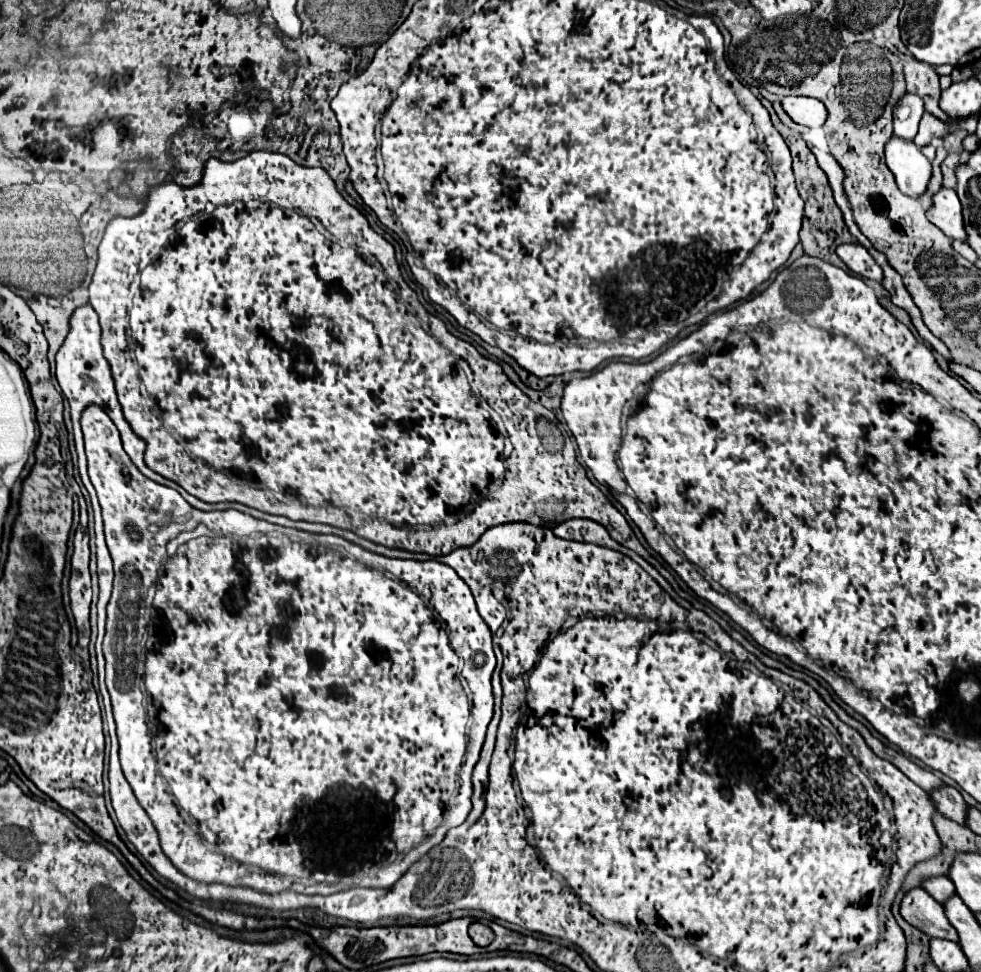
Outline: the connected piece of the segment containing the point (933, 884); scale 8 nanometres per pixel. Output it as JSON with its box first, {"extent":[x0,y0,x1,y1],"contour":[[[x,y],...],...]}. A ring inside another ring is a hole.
{"extent":[922,876,954,904],"contour":[[[936,876],[936,878],[926,878],[922,882],[922,888],[940,904],[946,902],[950,896],[954,896],[954,886],[952,882],[948,882],[946,876]]]}

